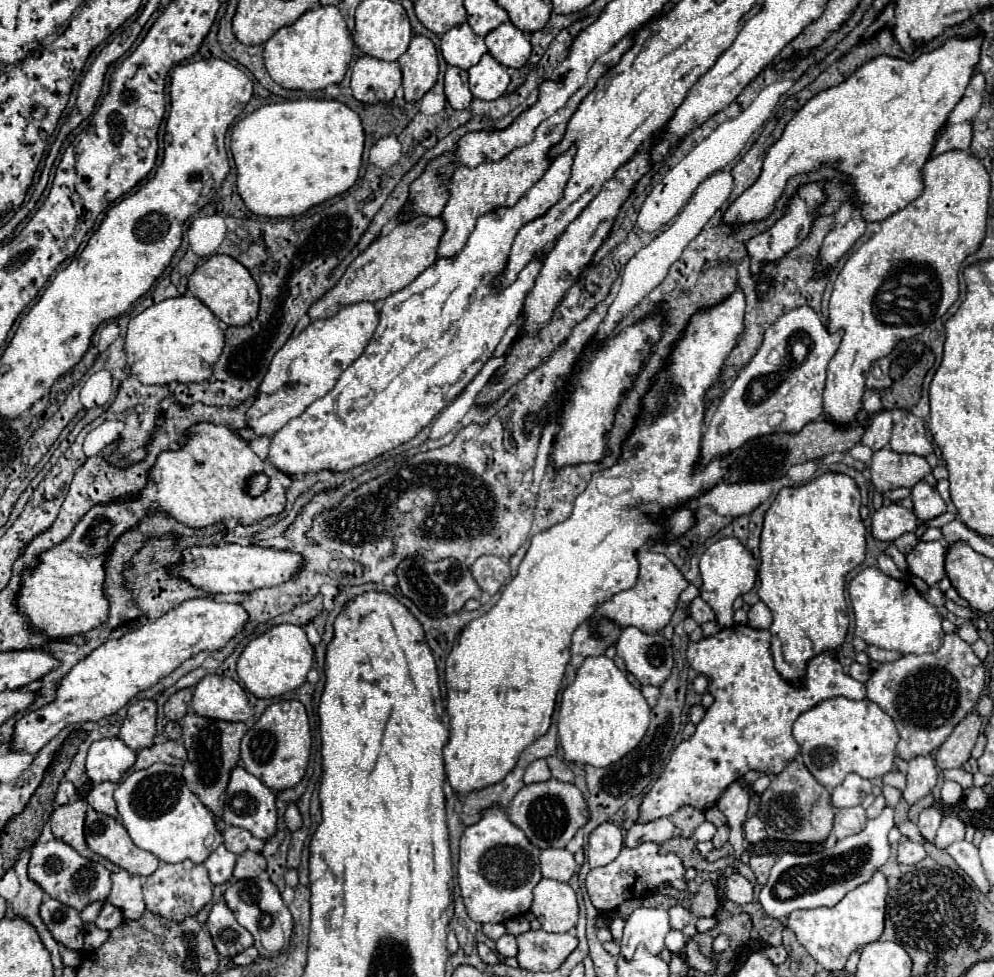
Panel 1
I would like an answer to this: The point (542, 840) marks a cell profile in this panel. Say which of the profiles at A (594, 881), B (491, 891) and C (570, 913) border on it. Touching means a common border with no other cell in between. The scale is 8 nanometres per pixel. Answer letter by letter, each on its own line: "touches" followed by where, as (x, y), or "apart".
A: apart
B: touches (521, 829)
C: apart

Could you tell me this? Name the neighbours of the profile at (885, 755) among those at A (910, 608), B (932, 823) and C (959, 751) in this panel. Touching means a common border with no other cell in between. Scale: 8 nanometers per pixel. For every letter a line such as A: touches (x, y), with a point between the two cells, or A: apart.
A: apart
B: apart
C: apart

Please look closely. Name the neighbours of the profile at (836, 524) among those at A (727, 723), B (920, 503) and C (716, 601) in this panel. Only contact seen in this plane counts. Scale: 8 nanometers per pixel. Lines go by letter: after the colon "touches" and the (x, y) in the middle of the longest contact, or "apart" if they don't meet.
A: touches (806, 665)
B: apart
C: touches (759, 567)

